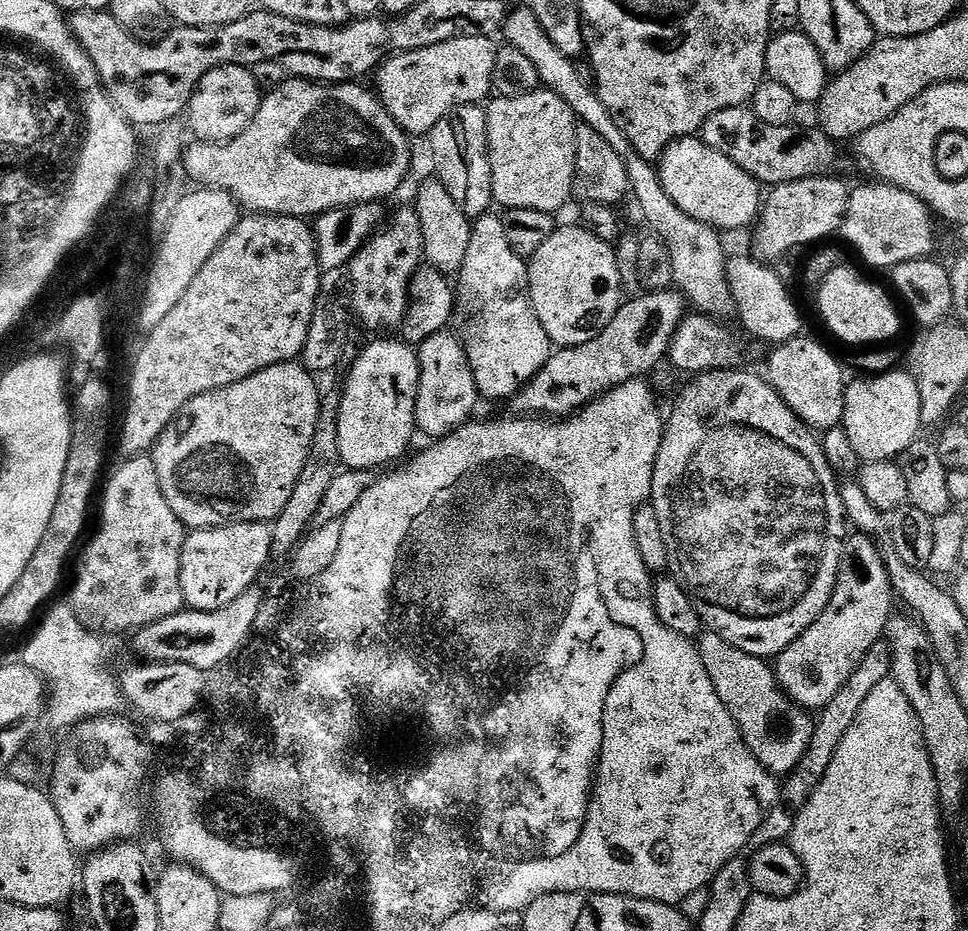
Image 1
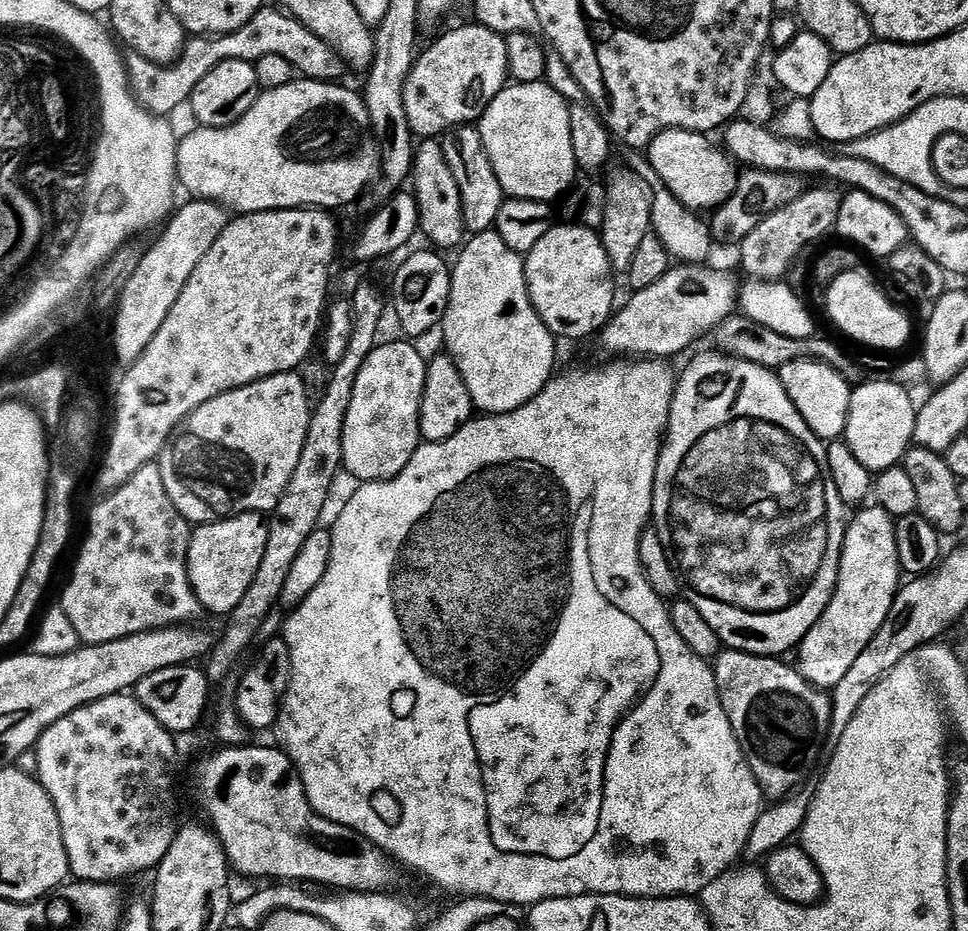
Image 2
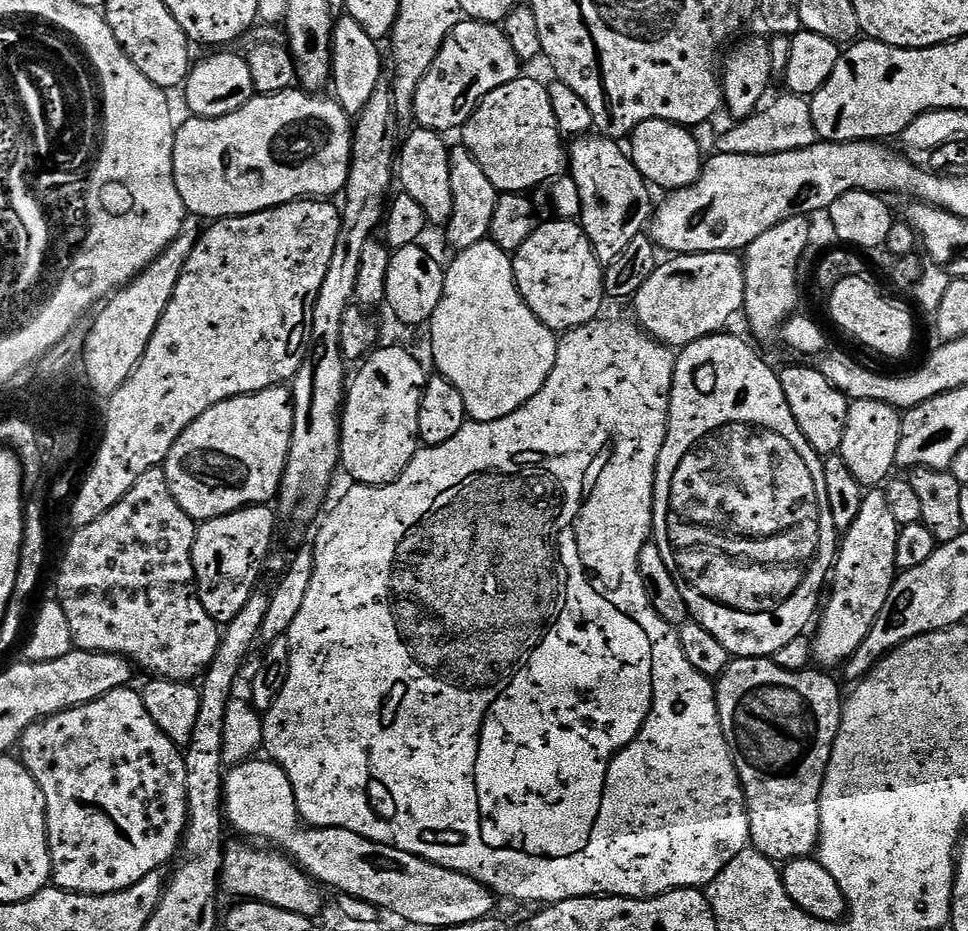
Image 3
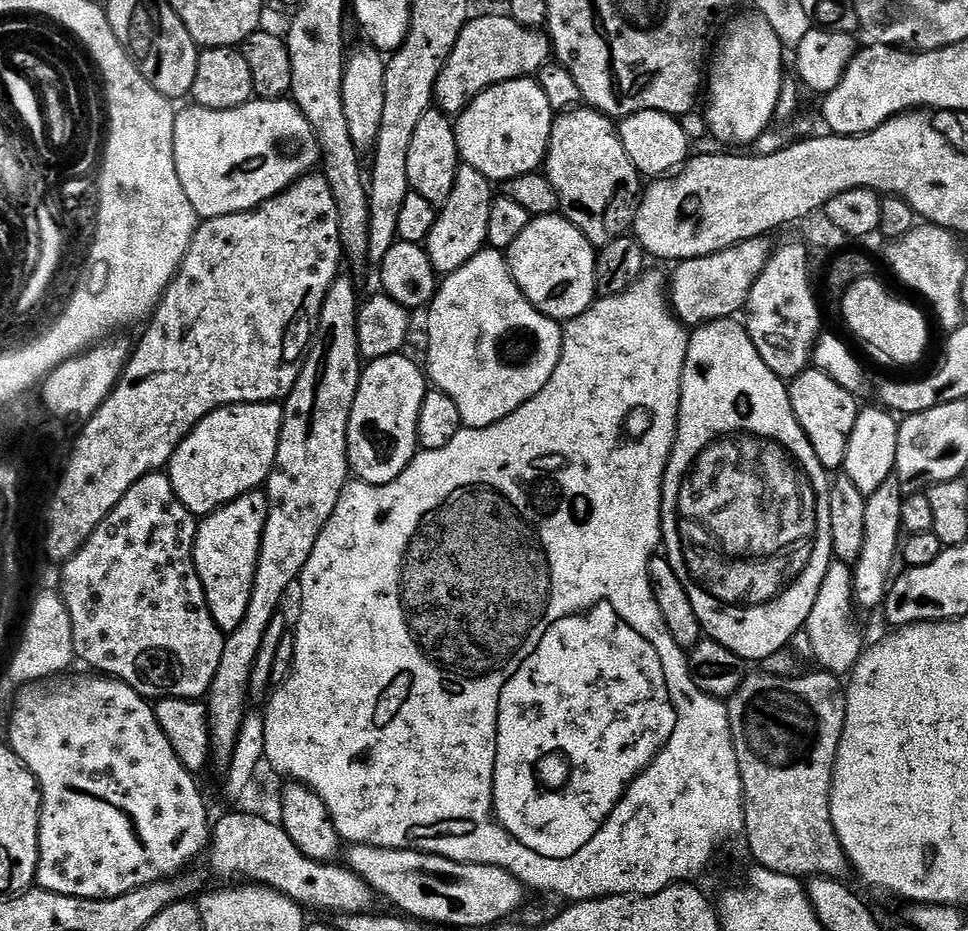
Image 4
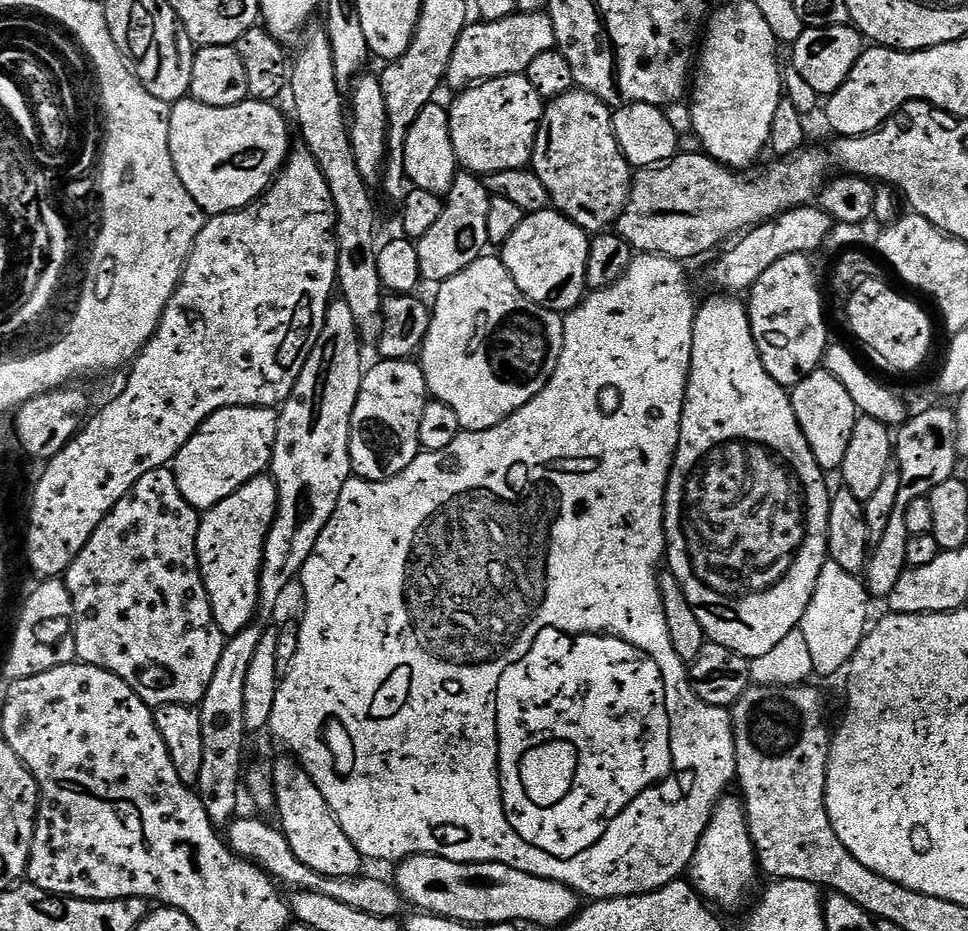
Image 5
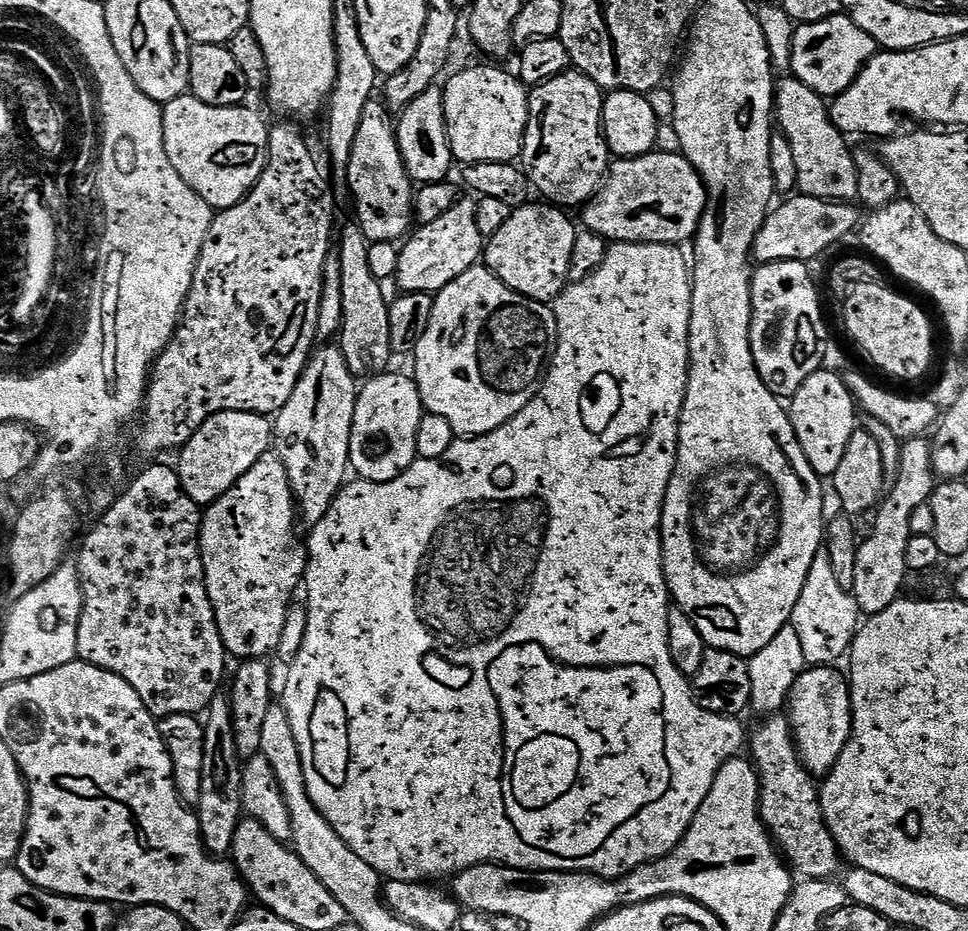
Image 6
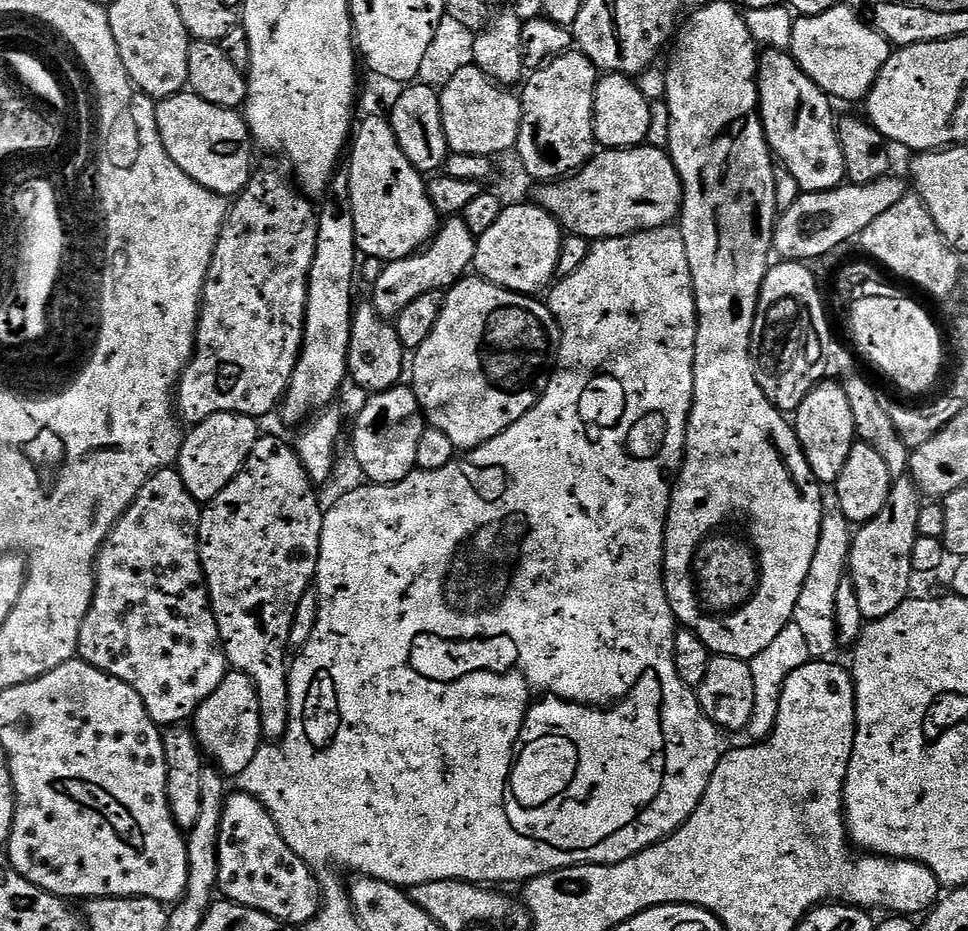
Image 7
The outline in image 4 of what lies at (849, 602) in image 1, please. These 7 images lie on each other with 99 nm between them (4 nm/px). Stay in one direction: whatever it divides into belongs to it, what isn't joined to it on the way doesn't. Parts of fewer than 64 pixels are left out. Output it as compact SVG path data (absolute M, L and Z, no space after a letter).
M893 478L882 482L874 494L866 497L866 540L862 542L862 552L852 568L852 594L857 605L879 609L888 595L893 579L892 567L898 564L898 549L902 544L902 502L905 493L899 480Z

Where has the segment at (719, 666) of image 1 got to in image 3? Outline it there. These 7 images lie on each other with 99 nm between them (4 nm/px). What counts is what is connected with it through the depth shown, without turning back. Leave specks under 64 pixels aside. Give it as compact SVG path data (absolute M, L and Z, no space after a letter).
M745 656L736 658L729 663L723 676L715 681L716 705L720 711L720 721L724 732L728 735L728 742L732 746L732 755L736 757L736 769L744 787L744 799L748 802L748 821L750 822L750 844L760 855L773 862L787 862L790 860L803 860L811 857L817 851L820 842L820 795L826 778L826 770L830 762L830 754L834 742L840 733L840 720L844 716L844 700L840 696L840 688L836 680L824 670L816 672L791 672L783 668L772 658L758 656Z

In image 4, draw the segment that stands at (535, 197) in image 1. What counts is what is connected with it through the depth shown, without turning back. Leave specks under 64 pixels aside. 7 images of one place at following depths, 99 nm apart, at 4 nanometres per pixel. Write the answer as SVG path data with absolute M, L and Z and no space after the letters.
M535 79L511 80L485 88L455 117L459 159L490 181L517 180L545 163L553 121L550 102Z

